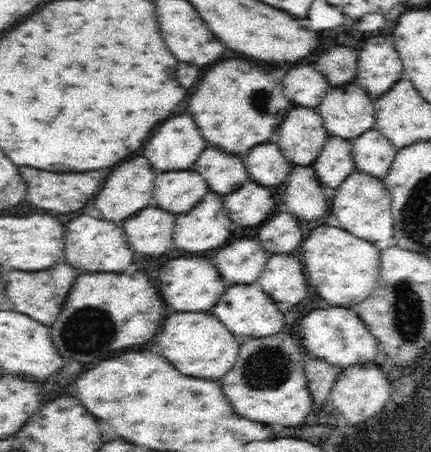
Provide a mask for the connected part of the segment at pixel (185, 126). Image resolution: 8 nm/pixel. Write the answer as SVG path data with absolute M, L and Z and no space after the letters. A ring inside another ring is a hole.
M173 113L157 125L145 141L143 153L151 159L157 171L191 168L203 147L207 145L199 131L193 113Z

